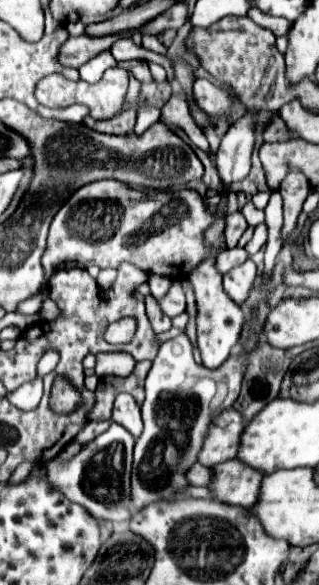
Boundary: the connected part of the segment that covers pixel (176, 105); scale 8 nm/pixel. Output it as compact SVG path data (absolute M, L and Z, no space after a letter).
M172 95L170 101L162 107L162 117L168 125L176 125L180 129L186 131L186 135L190 137L190 141L200 147L202 151L208 151L210 145L208 145L208 139L206 135L202 133L202 129L198 129L198 125L194 123L190 111L188 111L188 103L186 103L186 95Z

